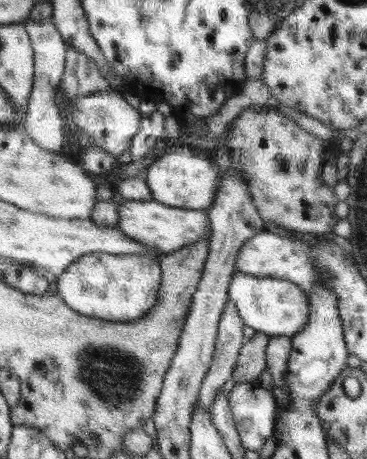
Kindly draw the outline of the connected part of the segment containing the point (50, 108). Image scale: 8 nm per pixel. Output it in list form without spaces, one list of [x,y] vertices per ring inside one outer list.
[[[28,17],[22,23],[28,31],[35,52],[33,91],[29,97],[29,104],[25,111],[22,127],[29,134],[30,138],[37,142],[39,146],[42,146],[42,149],[58,152],[64,150],[66,145],[66,139],[63,137],[66,123],[59,114],[59,109],[55,102],[55,93],[60,87],[66,65],[67,45],[62,39],[60,32],[55,28],[51,17],[45,20],[32,20]]]

